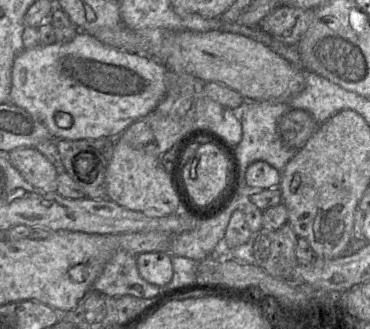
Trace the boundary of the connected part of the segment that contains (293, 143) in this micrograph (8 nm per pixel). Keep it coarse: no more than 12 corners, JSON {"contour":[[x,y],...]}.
{"contour":[[291,109],[278,123],[283,144],[301,149],[319,124]]}

